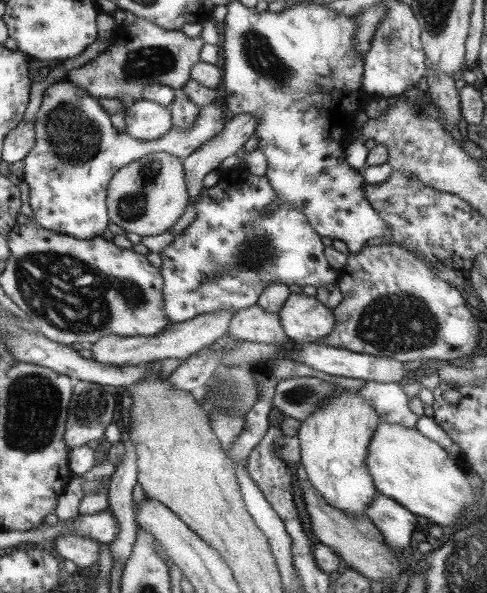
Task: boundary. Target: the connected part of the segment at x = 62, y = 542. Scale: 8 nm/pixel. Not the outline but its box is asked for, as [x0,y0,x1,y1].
[53,533,98,571]

